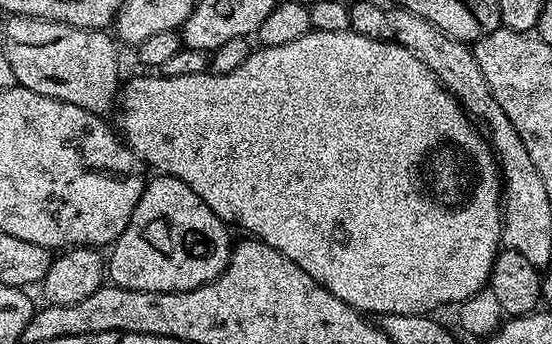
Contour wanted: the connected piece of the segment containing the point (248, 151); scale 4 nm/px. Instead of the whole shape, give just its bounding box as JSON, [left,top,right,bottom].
[119,29,503,317]

